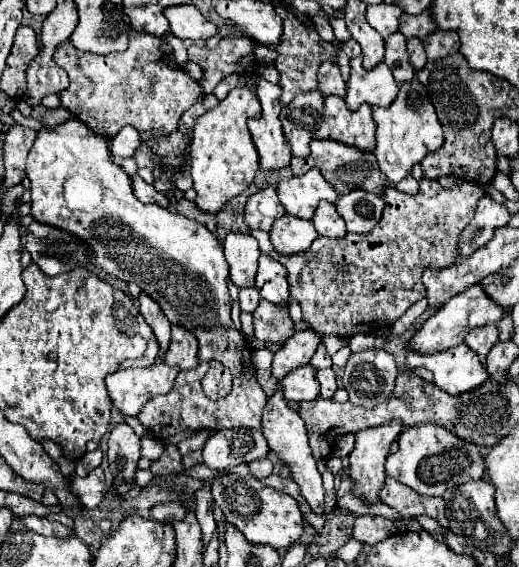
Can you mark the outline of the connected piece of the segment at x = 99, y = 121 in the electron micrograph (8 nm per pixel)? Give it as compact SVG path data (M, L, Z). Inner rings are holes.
M129 27L129 47L123 53L109 53L109 55L95 55L95 53L83 53L77 51L71 41L63 41L55 51L55 61L59 67L63 67L69 75L69 87L59 93L59 101L63 109L71 111L79 121L89 125L97 135L105 139L113 139L125 125L135 127L139 133L159 131L161 135L171 135L179 129L181 113L187 111L191 105L199 103L203 99L201 85L189 77L189 73L183 67L169 67L163 57L161 45L165 43L163 37L155 37L149 33L139 33L133 27Z

